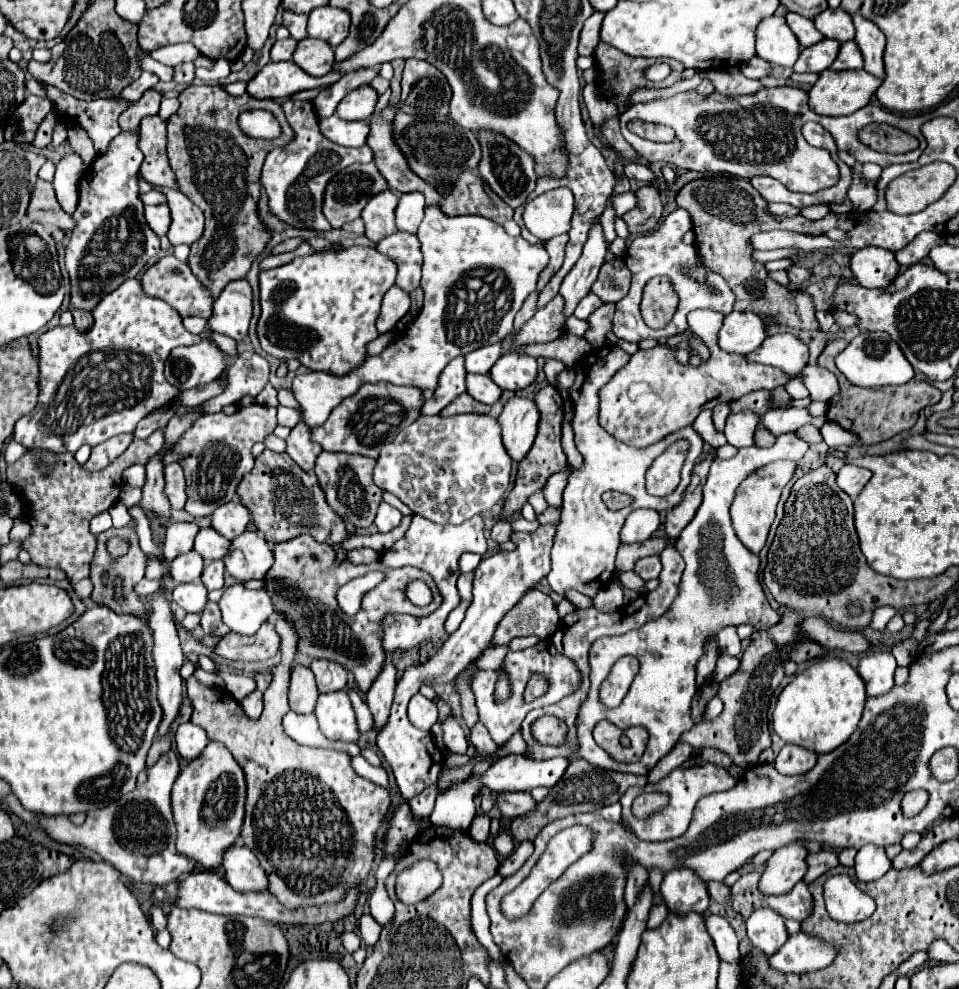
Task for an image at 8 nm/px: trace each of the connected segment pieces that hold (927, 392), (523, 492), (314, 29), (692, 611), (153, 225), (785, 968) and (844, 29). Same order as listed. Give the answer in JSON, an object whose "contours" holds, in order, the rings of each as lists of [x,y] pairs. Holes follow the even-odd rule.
{"contours":[[[[844,339],[828,341],[824,351],[818,357],[818,365],[832,371],[840,383],[840,393],[828,401],[826,419],[832,423],[838,423],[842,429],[858,435],[856,445],[876,445],[880,441],[886,441],[886,439],[902,433],[904,429],[910,429],[916,423],[920,409],[924,409],[928,405],[936,405],[940,401],[942,393],[934,385],[930,385],[926,381],[918,381],[918,379],[912,379],[898,387],[876,387],[876,389],[862,389],[862,387],[848,383],[848,379],[844,379],[844,375],[840,375],[840,371],[834,365],[834,357],[846,345],[848,343]]],[[[546,385],[542,387],[536,395],[534,395],[534,403],[540,411],[540,423],[538,423],[538,435],[536,435],[536,441],[532,445],[532,449],[528,451],[528,455],[518,463],[518,473],[516,473],[516,481],[514,481],[514,489],[508,493],[506,497],[506,503],[504,503],[504,509],[502,509],[502,515],[500,519],[508,519],[514,511],[520,511],[522,505],[528,501],[528,497],[542,489],[546,485],[546,479],[560,471],[560,469],[566,469],[566,457],[562,453],[562,447],[560,447],[560,437],[562,437],[562,417],[564,417],[564,409],[562,409],[562,397],[558,395],[558,391],[552,387],[552,385]]],[[[330,5],[314,9],[308,19],[308,35],[316,39],[324,39],[332,47],[340,45],[346,39],[348,27],[350,27],[348,11]]],[[[784,433],[776,439],[772,447],[742,447],[738,455],[732,459],[714,459],[706,485],[704,485],[704,501],[696,511],[696,517],[686,525],[682,535],[676,539],[676,549],[686,561],[686,569],[680,583],[680,595],[672,603],[672,607],[658,619],[648,621],[640,629],[628,631],[620,637],[602,637],[590,647],[590,695],[584,701],[576,727],[578,727],[578,757],[590,761],[594,767],[612,769],[620,773],[632,775],[648,775],[650,769],[670,753],[670,749],[678,743],[680,735],[692,729],[694,721],[690,717],[690,703],[696,695],[696,661],[702,655],[702,645],[706,635],[714,635],[718,629],[726,625],[750,623],[754,629],[768,629],[780,621],[780,615],[770,607],[764,589],[758,581],[758,555],[750,553],[736,537],[730,523],[730,505],[736,495],[738,485],[758,471],[766,467],[766,463],[774,463],[780,459],[800,461],[806,453],[808,443],[800,441],[794,433]],[[634,655],[640,661],[640,671],[634,677],[634,683],[624,697],[624,701],[608,709],[600,703],[600,683],[610,675],[614,663],[624,657]],[[594,721],[610,721],[618,727],[644,727],[648,731],[646,751],[636,763],[614,763],[604,749],[596,745],[592,739]]],[[[152,205],[144,209],[144,217],[150,225],[150,229],[160,237],[166,235],[168,227],[170,227],[170,209],[168,205]]],[[[798,931],[796,935],[790,935],[778,953],[768,961],[770,967],[780,973],[806,973],[828,967],[834,963],[838,953],[840,949],[836,945],[826,943],[818,935],[806,935],[804,931]]],[[[842,7],[838,9],[826,9],[820,15],[814,17],[816,29],[820,29],[820,33],[824,37],[836,39],[836,41],[850,41],[854,39],[854,25],[852,25],[852,17],[850,13],[846,13]]]]}

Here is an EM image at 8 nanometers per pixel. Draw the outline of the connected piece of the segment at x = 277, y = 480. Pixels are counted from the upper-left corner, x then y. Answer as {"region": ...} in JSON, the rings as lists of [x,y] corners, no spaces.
{"region":[[[264,449],[264,453],[256,459],[254,469],[240,481],[238,495],[242,505],[250,509],[254,525],[268,543],[282,543],[298,535],[312,535],[318,543],[338,545],[346,537],[342,519],[332,513],[332,507],[328,507],[326,501],[318,501],[316,475],[302,471],[288,457],[288,453],[274,453]]]}

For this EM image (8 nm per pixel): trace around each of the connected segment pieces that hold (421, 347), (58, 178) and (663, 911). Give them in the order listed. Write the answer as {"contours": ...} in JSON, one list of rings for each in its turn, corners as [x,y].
{"contours":[[[[438,205],[426,207],[426,215],[424,215],[424,219],[422,219],[422,223],[420,223],[420,229],[418,229],[418,239],[420,239],[420,243],[422,243],[422,255],[424,255],[422,283],[420,283],[422,289],[424,289],[424,305],[422,305],[422,309],[420,309],[420,315],[416,317],[416,321],[412,323],[412,327],[410,327],[408,331],[404,331],[398,339],[394,339],[394,341],[390,343],[388,349],[384,349],[384,351],[382,351],[380,355],[376,355],[376,357],[368,357],[366,363],[364,363],[362,367],[350,371],[350,373],[344,375],[344,377],[334,377],[334,375],[328,375],[328,373],[306,373],[306,375],[296,375],[296,377],[294,377],[294,383],[292,383],[292,393],[294,393],[296,401],[298,401],[298,403],[302,405],[302,409],[304,409],[304,421],[306,421],[306,425],[310,425],[310,427],[322,425],[322,423],[328,419],[330,411],[332,411],[342,399],[346,399],[348,395],[354,395],[362,383],[388,381],[388,383],[392,383],[392,385],[416,385],[416,387],[420,387],[420,389],[436,389],[438,375],[442,373],[442,369],[444,369],[454,357],[466,355],[466,353],[470,353],[470,351],[474,351],[474,349],[480,349],[480,347],[484,347],[484,345],[500,343],[506,335],[512,333],[512,321],[514,321],[516,313],[520,311],[520,307],[522,307],[522,303],[526,301],[526,297],[528,297],[532,291],[536,291],[538,275],[540,275],[540,273],[546,269],[546,265],[548,265],[548,253],[546,253],[544,245],[540,245],[540,243],[538,243],[538,245],[530,245],[530,243],[524,241],[522,237],[510,237],[510,235],[504,231],[502,225],[498,225],[498,223],[494,223],[494,221],[490,221],[490,219],[478,217],[478,215],[446,217],[446,215],[440,211]]],[[[66,153],[58,165],[56,165],[56,175],[54,175],[54,189],[60,205],[64,211],[74,213],[76,209],[76,199],[78,199],[78,179],[84,173],[84,161],[78,153]]],[[[664,903],[654,905],[654,907],[652,907],[652,911],[650,911],[650,917],[648,917],[648,927],[650,927],[650,929],[658,927],[658,925],[666,919],[666,915],[668,915],[668,907],[666,907]]]]}

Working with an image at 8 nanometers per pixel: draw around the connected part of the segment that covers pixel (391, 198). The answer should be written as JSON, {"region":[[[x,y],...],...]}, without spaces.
{"region":[[[384,189],[380,191],[380,195],[374,195],[364,207],[362,219],[366,225],[366,237],[372,243],[378,243],[380,239],[396,231],[396,225],[394,225],[396,203],[398,203],[398,195],[392,193],[392,189]]]}

